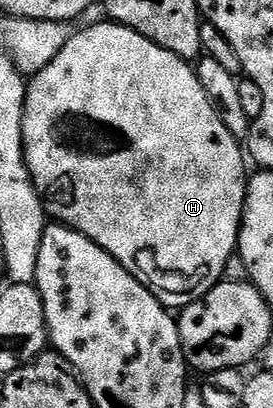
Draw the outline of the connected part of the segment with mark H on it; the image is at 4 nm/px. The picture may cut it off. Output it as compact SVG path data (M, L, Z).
M104 21L92 27L76 30L69 41L69 45L65 45L65 49L61 49L61 53L57 53L57 57L53 57L53 61L49 61L49 65L45 65L45 69L41 69L41 73L37 73L27 84L27 96L23 106L23 152L27 158L27 172L31 175L31 180L35 182L35 190L39 192L39 197L43 201L48 216L60 224L72 227L74 231L81 232L82 235L89 237L97 245L101 245L101 249L108 251L127 272L133 277L137 277L137 281L141 281L141 285L145 285L145 289L149 289L149 293L153 293L153 297L157 297L157 301L161 301L164 307L168 309L188 307L190 303L195 303L201 297L205 297L205 293L213 290L226 276L223 274L227 271L227 262L230 261L231 255L233 259L239 245L239 226L243 223L243 206L247 200L247 181L249 178L247 167L249 168L249 163L245 158L245 151L240 140L235 139L233 133L229 133L229 129L225 129L221 117L213 109L213 105L205 93L205 89L201 89L201 81L196 68L188 60L169 53L169 49L161 49L161 45L157 45L152 39L141 37L141 33L123 27L120 23L114 21Z

